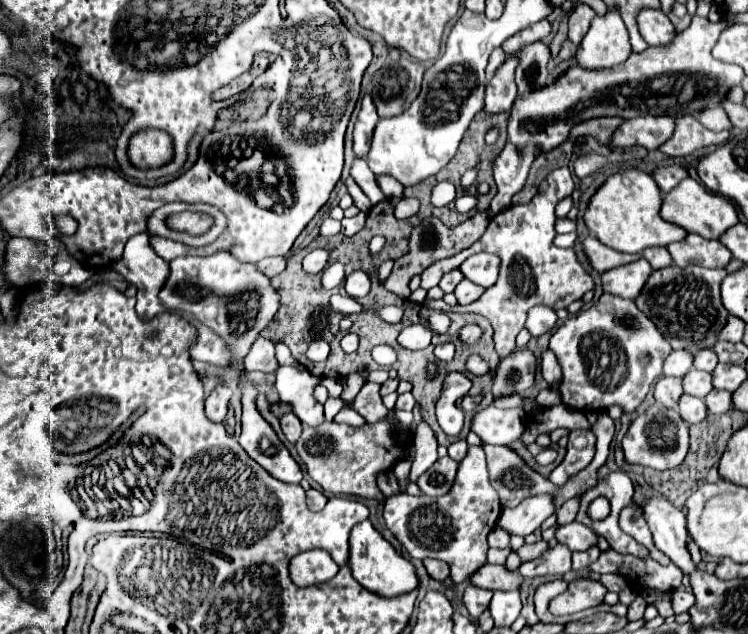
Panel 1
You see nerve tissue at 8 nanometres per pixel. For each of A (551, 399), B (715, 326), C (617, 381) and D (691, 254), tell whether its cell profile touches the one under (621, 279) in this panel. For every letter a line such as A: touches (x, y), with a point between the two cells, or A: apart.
A: apart
B: touches (643, 285)
C: touches (619, 296)
D: apart

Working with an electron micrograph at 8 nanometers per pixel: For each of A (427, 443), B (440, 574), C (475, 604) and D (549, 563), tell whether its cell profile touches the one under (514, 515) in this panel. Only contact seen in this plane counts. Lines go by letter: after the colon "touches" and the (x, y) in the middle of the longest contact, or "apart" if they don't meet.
A: apart
B: apart
C: apart
D: apart

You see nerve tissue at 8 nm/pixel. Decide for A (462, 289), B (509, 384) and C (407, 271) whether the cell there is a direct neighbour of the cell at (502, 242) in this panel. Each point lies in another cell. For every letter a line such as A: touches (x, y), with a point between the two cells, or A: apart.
A: touches (473, 300)
B: touches (509, 354)
C: touches (460, 251)

